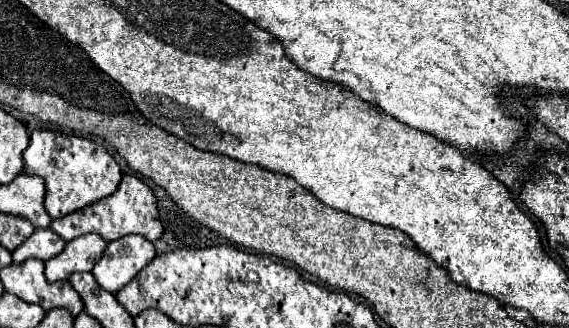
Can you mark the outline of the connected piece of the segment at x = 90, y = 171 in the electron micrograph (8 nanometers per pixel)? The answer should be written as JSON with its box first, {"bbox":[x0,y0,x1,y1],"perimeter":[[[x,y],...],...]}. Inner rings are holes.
{"bbox":[24,130,122,218],"perimeter":[[[34,130],[30,134],[30,144],[24,150],[24,172],[38,174],[46,182],[46,212],[52,218],[62,218],[76,212],[100,198],[110,196],[122,178],[120,166],[108,154],[108,150],[88,138],[80,138],[68,132],[56,130]]]}

